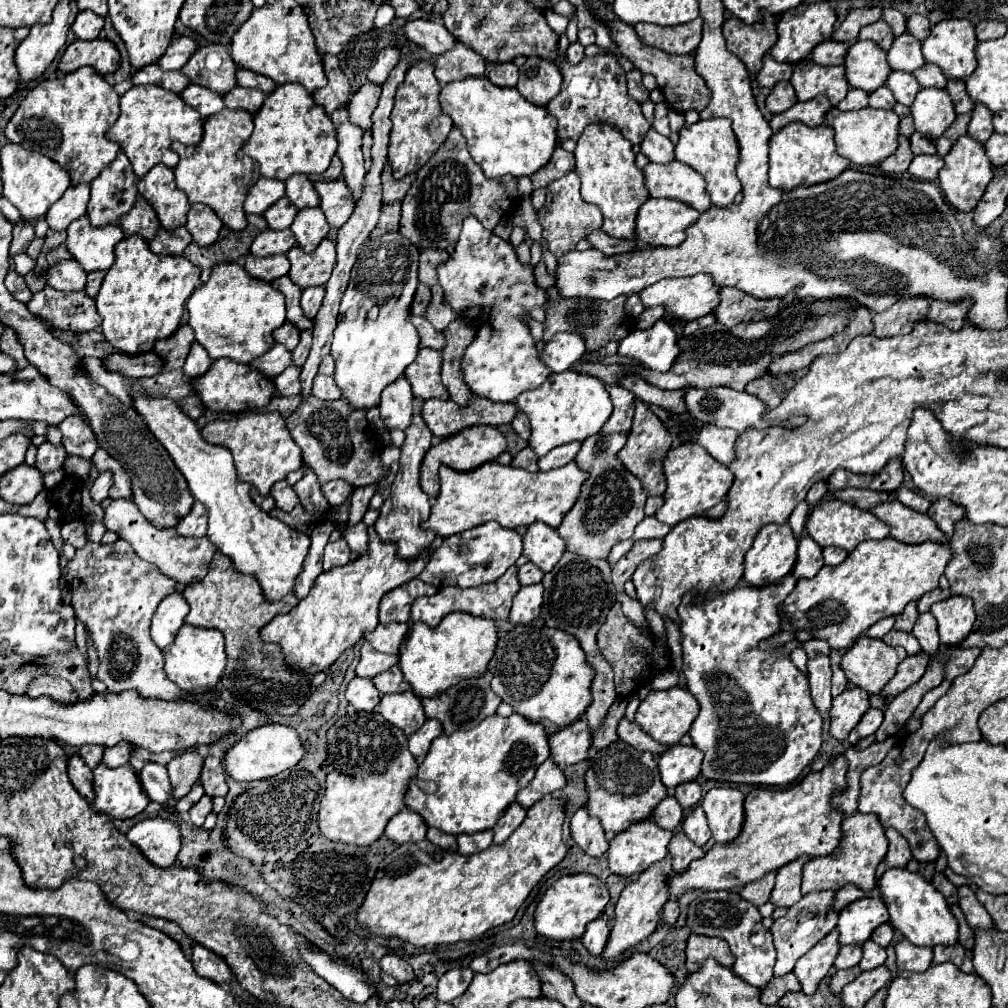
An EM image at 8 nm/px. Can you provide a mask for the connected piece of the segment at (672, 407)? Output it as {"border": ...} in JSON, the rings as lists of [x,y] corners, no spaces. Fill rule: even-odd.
{"border":[[[626,376],[620,380],[620,386],[624,386],[626,390],[632,390],[636,394],[636,398],[640,398],[642,402],[654,404],[666,412],[672,412],[672,414],[686,412],[682,390],[652,388],[652,384],[648,384],[646,380],[640,380],[640,376]]]}

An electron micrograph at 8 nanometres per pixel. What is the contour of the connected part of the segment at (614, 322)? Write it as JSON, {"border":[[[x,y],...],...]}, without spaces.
{"border":[[[552,286],[548,288],[548,312],[544,322],[544,340],[548,342],[556,332],[576,332],[584,338],[586,350],[594,352],[602,346],[606,346],[610,340],[620,340],[628,336],[632,330],[632,322],[624,312],[626,296],[618,296],[612,302],[604,300],[588,300],[588,298],[562,298],[558,290]]]}

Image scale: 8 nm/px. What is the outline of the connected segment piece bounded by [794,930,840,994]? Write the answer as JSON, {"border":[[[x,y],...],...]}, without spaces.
{"border":[[[832,930],[826,938],[822,938],[814,948],[810,948],[794,966],[794,974],[798,976],[802,990],[806,994],[816,992],[820,980],[828,976],[836,956],[838,956],[838,930]]]}

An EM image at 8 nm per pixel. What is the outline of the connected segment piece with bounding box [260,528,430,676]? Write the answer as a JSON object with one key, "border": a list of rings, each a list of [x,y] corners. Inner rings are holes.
{"border":[[[374,528],[368,530],[370,542],[366,554],[346,566],[322,572],[310,594],[300,600],[296,608],[288,614],[276,616],[260,632],[264,642],[276,642],[282,646],[288,664],[298,672],[312,676],[330,668],[344,650],[362,638],[364,632],[378,626],[378,604],[382,596],[416,578],[430,560],[430,552],[424,552],[424,556],[418,556],[416,560],[400,560],[400,556],[396,556],[396,544],[384,544]]]}

